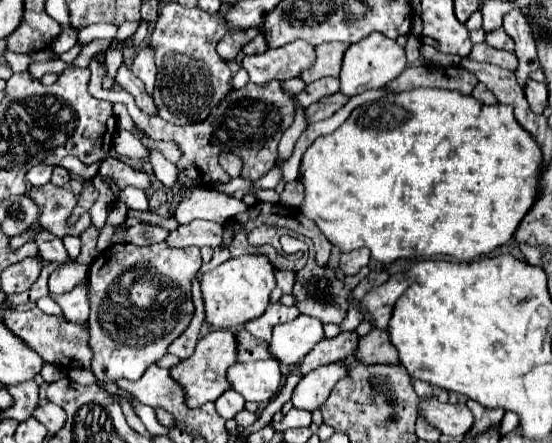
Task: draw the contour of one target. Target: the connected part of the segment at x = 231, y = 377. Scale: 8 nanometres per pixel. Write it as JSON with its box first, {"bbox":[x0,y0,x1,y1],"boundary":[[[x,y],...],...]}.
{"bbox":[226,361,280,403],"boundary":[[[276,361],[236,363],[226,371],[230,389],[240,393],[246,401],[266,403],[276,397],[280,387],[280,367]]]}

